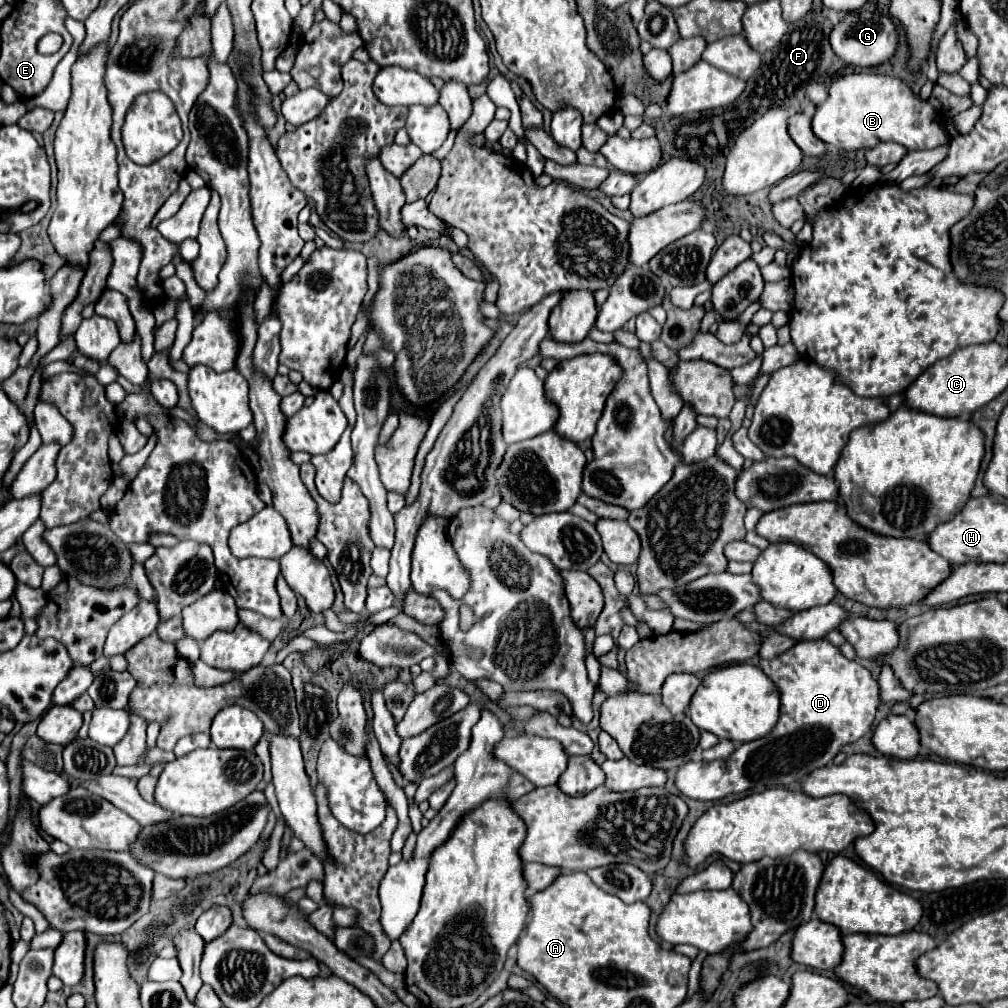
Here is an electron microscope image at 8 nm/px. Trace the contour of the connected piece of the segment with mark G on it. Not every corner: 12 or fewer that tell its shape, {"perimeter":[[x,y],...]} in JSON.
{"perimeter":[[859,10],[833,28],[835,54],[877,68],[899,34],[889,16]]}

